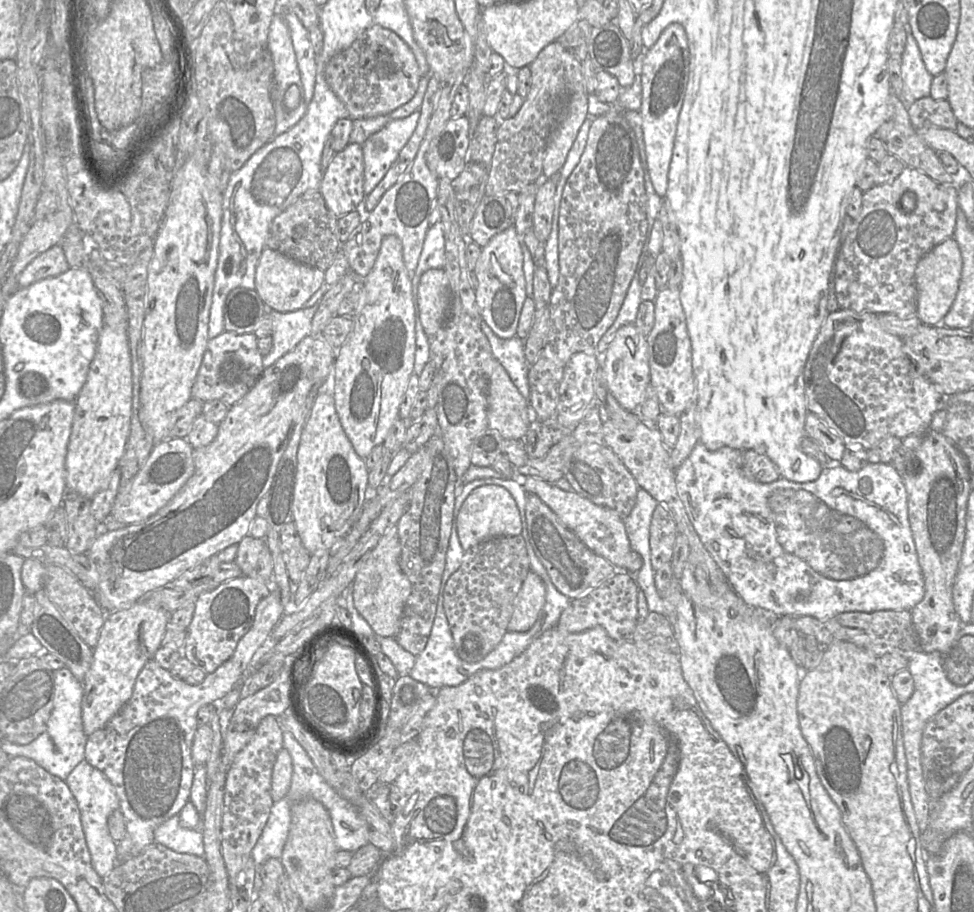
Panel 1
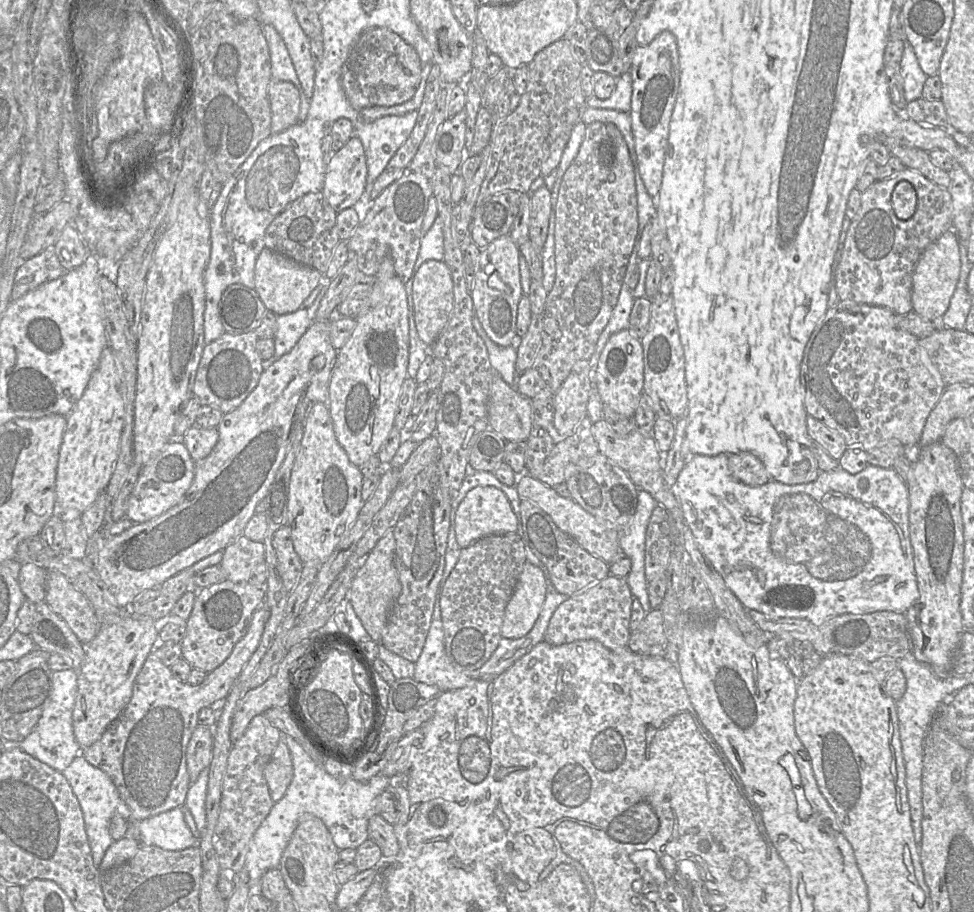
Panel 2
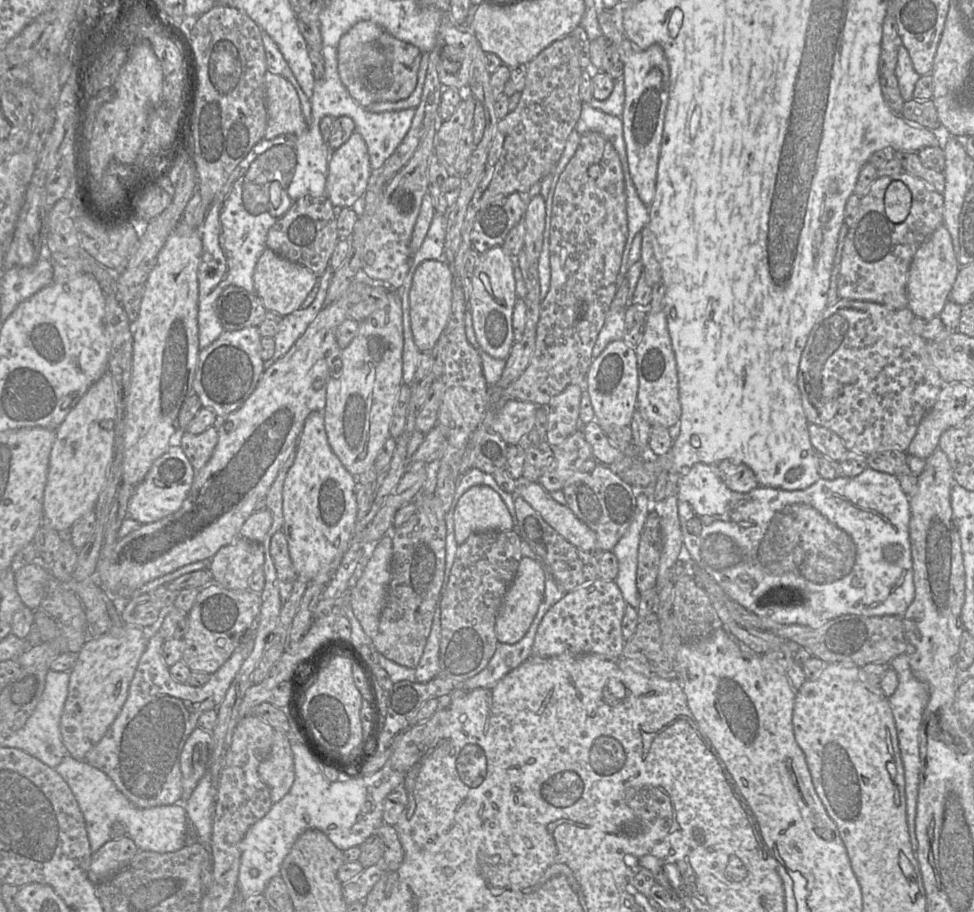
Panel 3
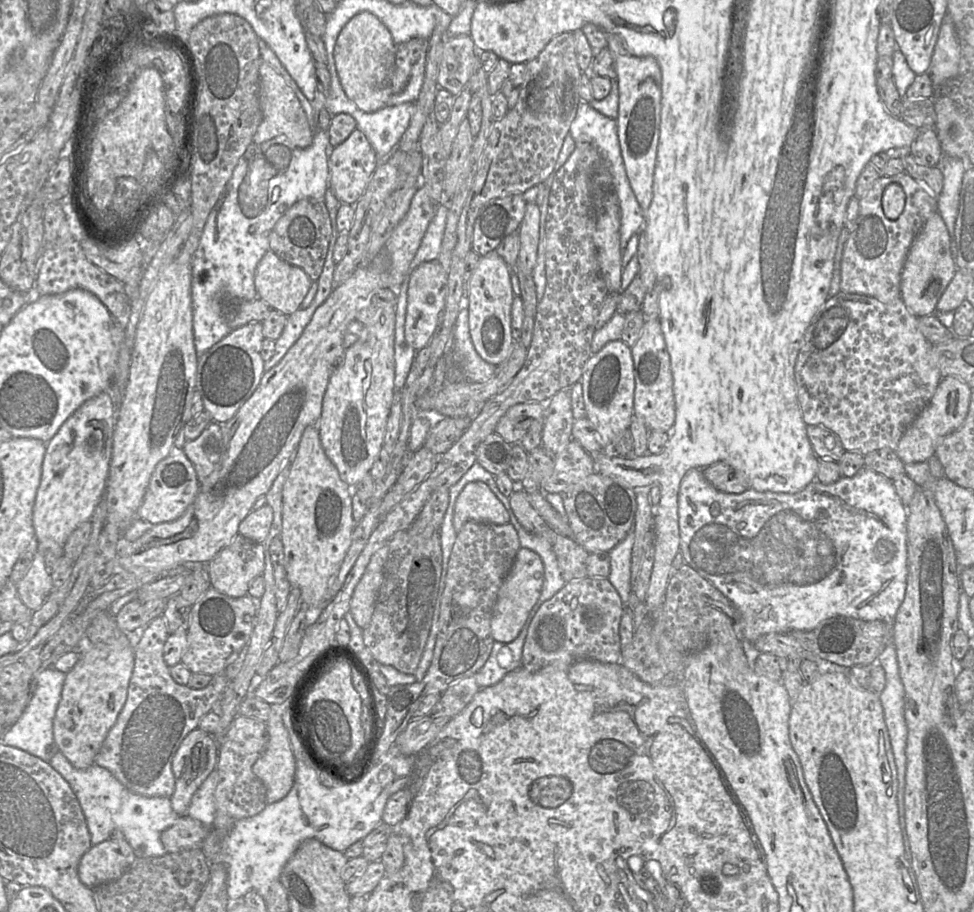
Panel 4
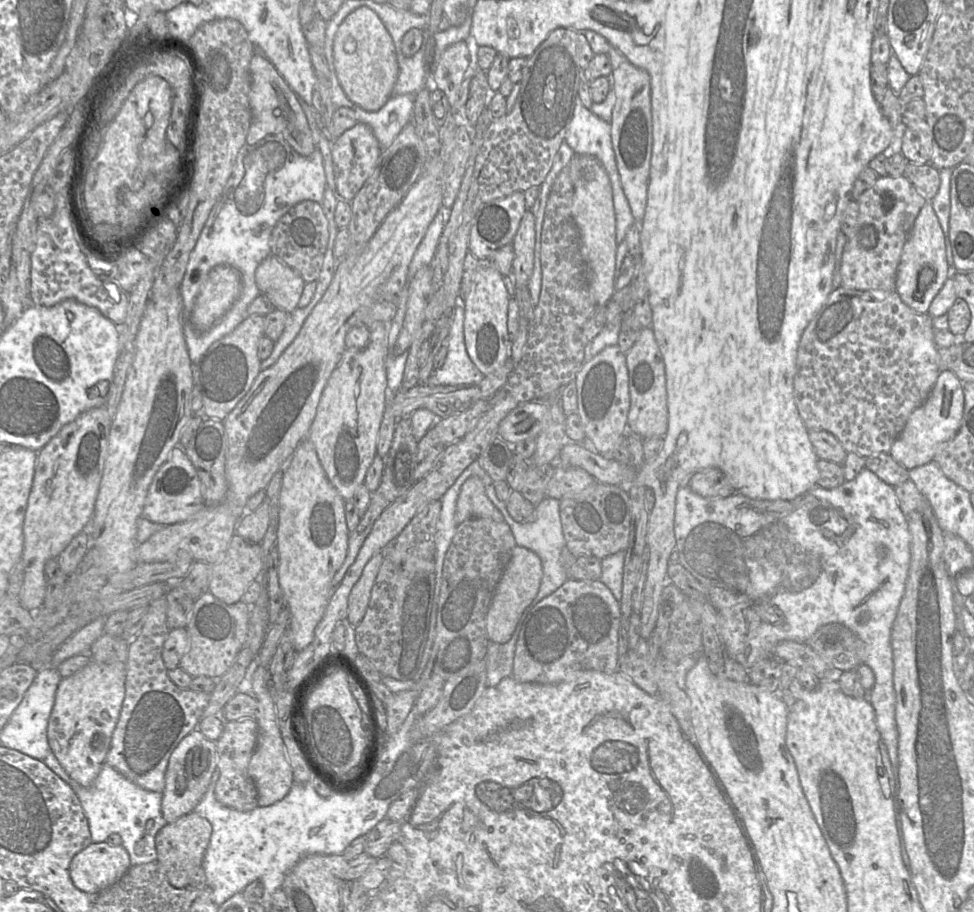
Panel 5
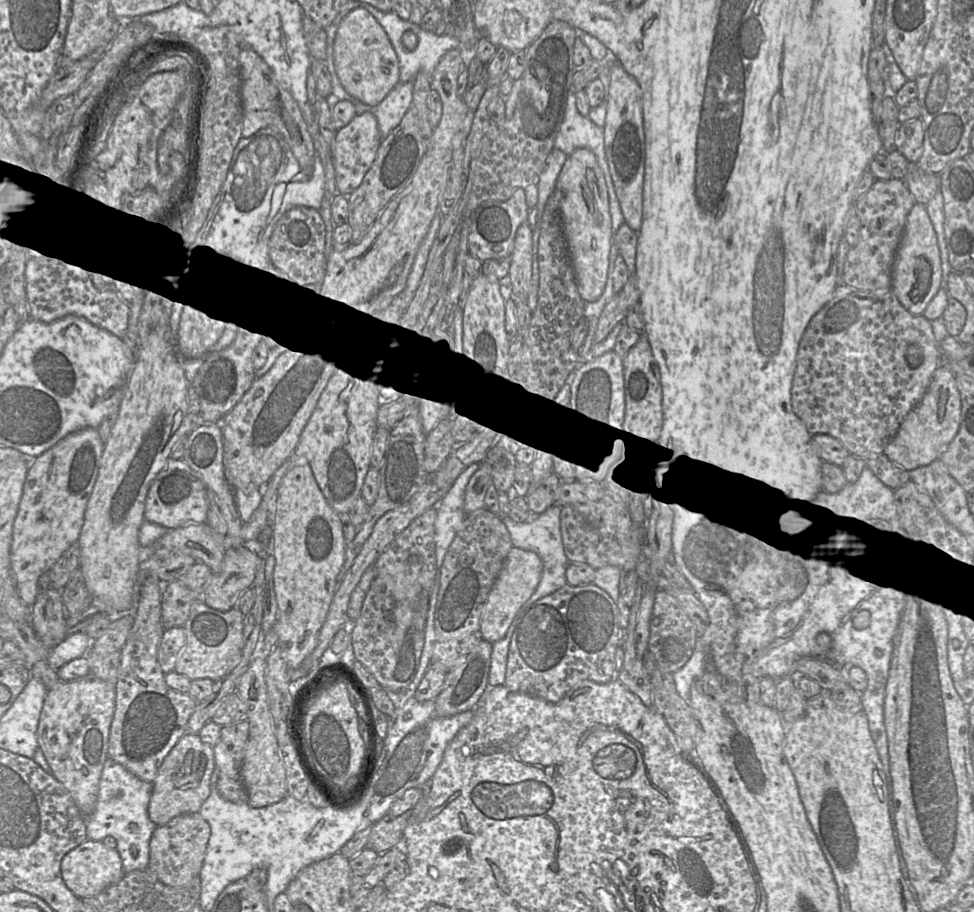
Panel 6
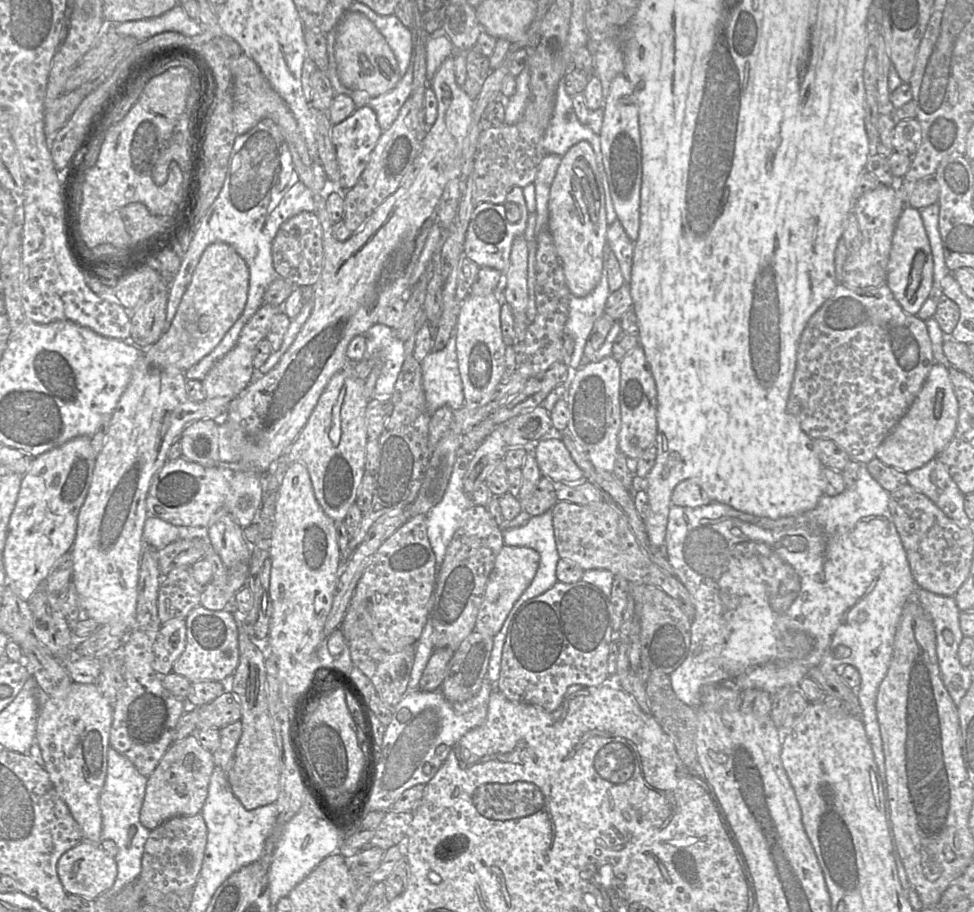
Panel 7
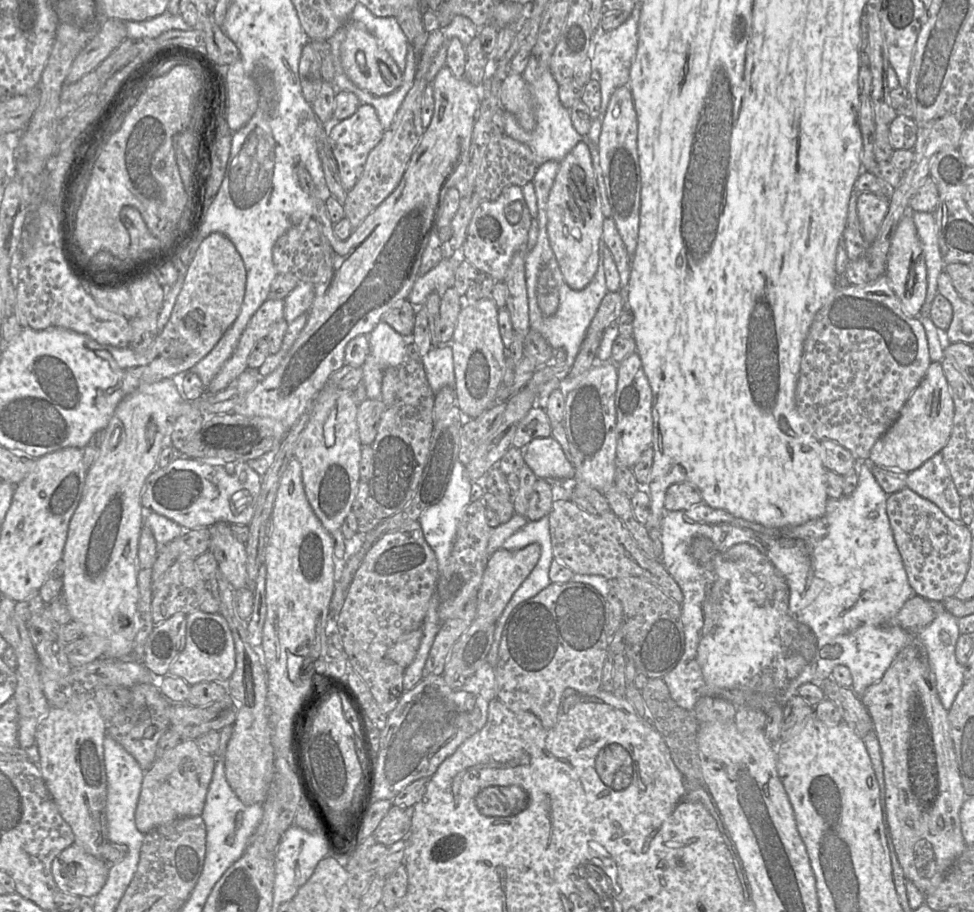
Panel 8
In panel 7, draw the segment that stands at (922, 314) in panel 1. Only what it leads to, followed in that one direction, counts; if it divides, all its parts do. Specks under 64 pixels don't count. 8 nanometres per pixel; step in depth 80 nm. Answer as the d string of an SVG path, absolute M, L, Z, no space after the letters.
M909 205L904 207L896 224L886 283L902 309L910 315L916 315L930 295L933 283L932 251L920 212Z

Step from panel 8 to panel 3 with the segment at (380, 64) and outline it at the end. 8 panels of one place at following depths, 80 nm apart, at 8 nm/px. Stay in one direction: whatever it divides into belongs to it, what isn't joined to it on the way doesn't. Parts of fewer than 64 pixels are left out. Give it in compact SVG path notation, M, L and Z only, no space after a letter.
M360 21L351 27L349 31L347 31L340 39L338 45L338 72L340 79L343 85L348 90L351 97L358 102L362 107L366 108L370 104L374 102L383 102L383 101L375 101L375 96L372 92L367 88L365 83L365 75L367 72L367 67L364 65L364 60L369 53L369 50L375 46L376 41L384 32L384 29L371 21Z

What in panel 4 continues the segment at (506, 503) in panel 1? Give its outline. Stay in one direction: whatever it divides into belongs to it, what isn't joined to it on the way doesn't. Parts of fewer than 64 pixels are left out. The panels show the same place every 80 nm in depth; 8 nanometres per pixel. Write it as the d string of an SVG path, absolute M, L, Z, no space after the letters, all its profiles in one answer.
M484 482L467 483L456 499L453 514L455 531L458 533L468 521L495 525L510 521L505 507Z

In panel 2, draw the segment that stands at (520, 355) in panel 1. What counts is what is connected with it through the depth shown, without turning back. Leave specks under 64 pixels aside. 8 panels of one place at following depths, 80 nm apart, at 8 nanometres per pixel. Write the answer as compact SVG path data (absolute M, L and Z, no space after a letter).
M473 317L473 326L478 335L484 341L489 355L489 361L493 369L498 373L506 383L510 386L515 386L517 378L520 374L517 373L515 363L517 359L517 348L513 346L499 346L493 342L486 334L480 321Z

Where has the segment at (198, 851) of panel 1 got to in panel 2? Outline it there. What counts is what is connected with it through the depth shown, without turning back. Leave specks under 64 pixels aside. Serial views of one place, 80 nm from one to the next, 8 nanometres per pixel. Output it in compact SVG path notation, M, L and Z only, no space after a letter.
M182 807L142 820L133 828L142 846L157 846L167 851L198 846L199 840L189 830Z

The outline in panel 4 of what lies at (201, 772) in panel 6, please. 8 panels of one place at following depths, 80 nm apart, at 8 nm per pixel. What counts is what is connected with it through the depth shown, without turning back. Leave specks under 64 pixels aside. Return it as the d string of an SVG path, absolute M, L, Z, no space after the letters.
M199 727L191 731L181 742L172 760L172 772L175 779L175 790L170 797L172 810L177 815L186 815L192 797L195 792L210 775L213 770L216 770L218 760L218 743L214 736L204 732Z

